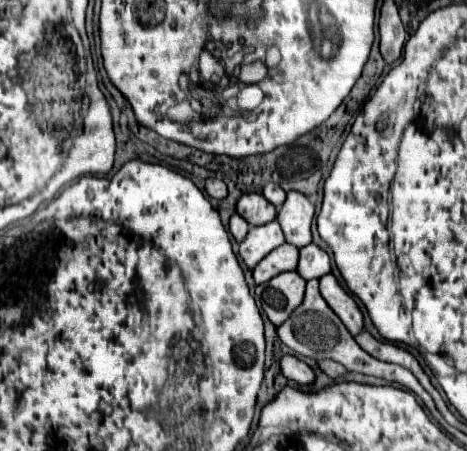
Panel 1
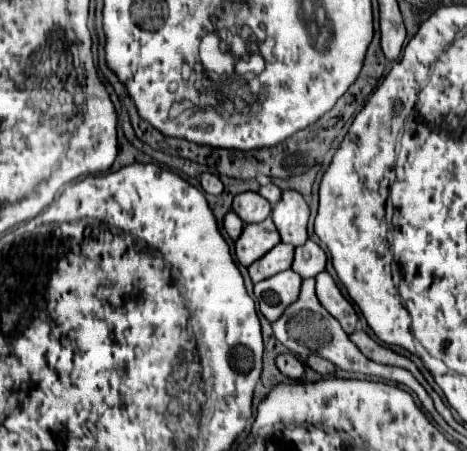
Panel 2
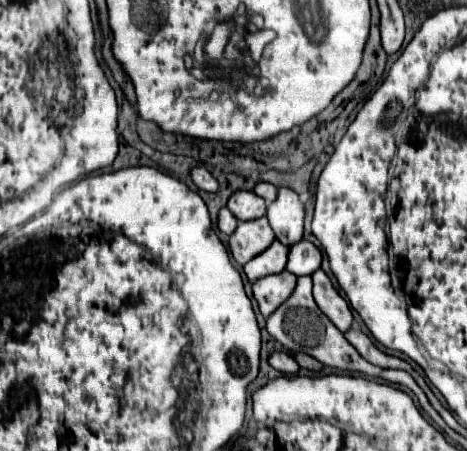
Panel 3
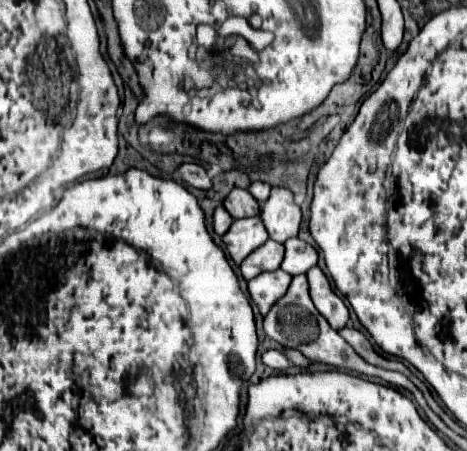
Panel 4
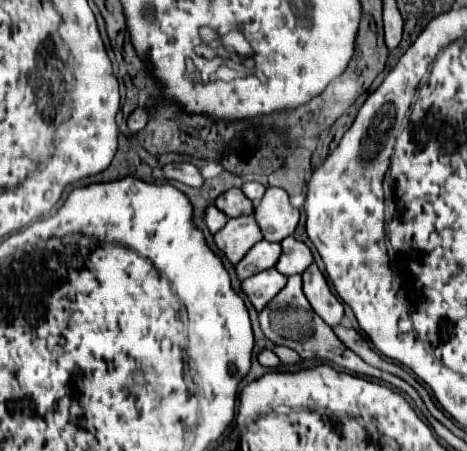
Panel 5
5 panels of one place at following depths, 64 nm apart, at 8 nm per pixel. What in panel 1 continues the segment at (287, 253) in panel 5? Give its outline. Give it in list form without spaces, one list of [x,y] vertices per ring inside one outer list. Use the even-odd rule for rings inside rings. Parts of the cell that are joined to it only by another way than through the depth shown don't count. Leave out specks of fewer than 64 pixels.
[[[308,244],[300,250],[298,272],[300,272],[300,276],[304,276],[304,280],[322,278],[332,272],[330,256],[322,248],[318,248],[316,244]]]

